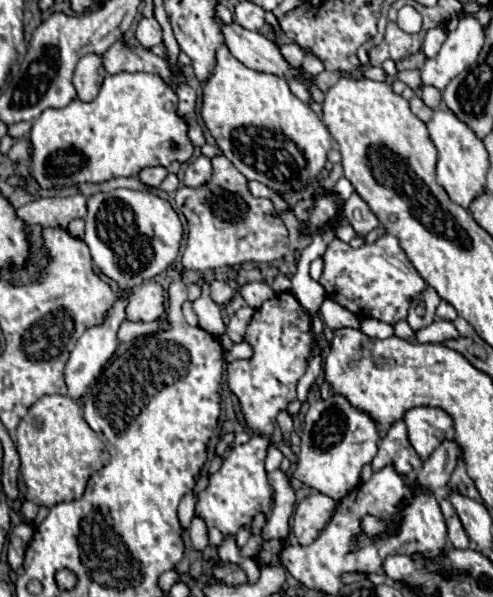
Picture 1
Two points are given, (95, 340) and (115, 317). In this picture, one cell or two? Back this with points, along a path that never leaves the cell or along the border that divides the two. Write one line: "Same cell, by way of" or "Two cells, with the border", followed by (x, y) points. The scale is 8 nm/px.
Same cell, by way of (104, 329)

